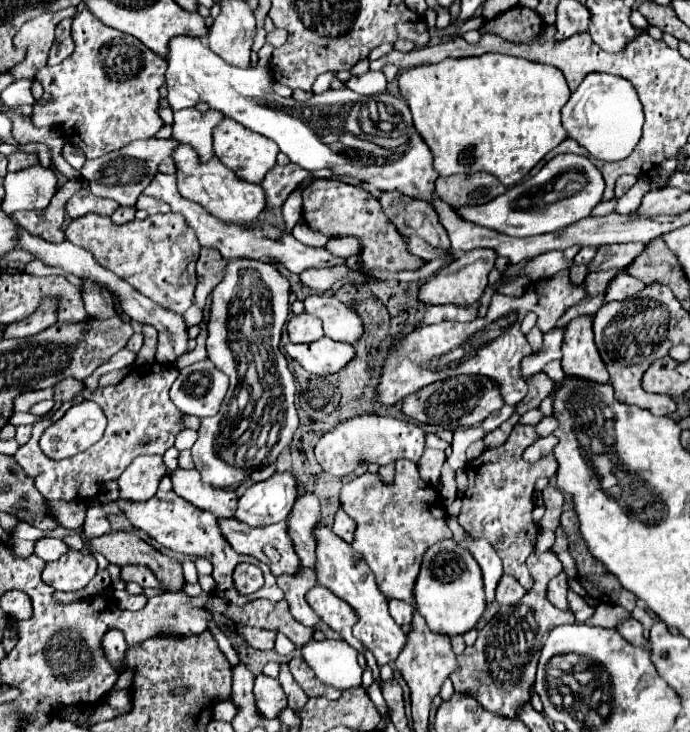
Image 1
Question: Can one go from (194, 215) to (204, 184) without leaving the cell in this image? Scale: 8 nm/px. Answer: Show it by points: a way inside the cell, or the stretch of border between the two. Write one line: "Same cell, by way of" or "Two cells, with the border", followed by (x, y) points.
Two cells, with the border (175, 175), (177, 176), (178, 190), (184, 198), (200, 204), (214, 218), (218, 218), (218, 220), (226, 224), (233, 224)

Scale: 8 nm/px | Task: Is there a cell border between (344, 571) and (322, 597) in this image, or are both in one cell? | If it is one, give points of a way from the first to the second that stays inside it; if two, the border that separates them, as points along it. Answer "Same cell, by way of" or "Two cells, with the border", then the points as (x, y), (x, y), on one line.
Two cells, with the border (317, 583), (322, 584), (323, 587), (328, 588), (338, 598), (347, 602), (354, 609), (358, 617)

